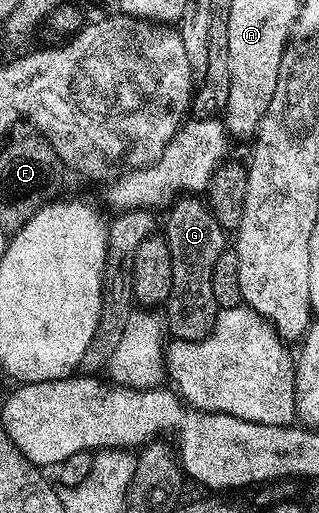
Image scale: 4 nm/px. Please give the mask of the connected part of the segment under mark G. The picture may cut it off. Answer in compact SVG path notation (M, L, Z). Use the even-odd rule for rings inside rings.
M183 195L169 206L166 217L166 230L164 236L168 243L168 251L172 251L172 291L170 297L164 303L166 309L164 324L171 338L179 341L199 341L210 334L210 329L216 323L220 312L216 303L216 295L212 295L212 267L216 267L216 259L220 259L222 253L227 252L227 230L214 218L207 202L198 195Z

